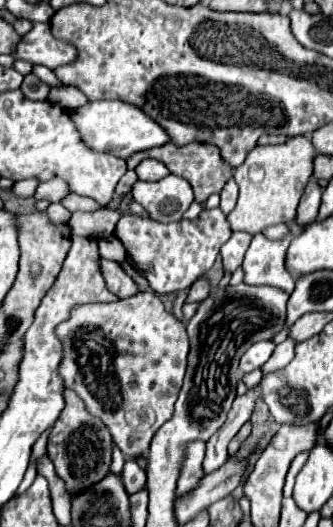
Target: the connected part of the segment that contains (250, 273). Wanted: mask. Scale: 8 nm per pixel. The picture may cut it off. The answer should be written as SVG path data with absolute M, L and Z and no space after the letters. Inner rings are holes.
M295 221L287 223L289 235L281 239L269 239L263 233L257 233L245 253L243 271L245 283L249 285L273 285L287 293L293 291L295 279L285 269L285 249L289 247L291 239L301 233L301 225Z

